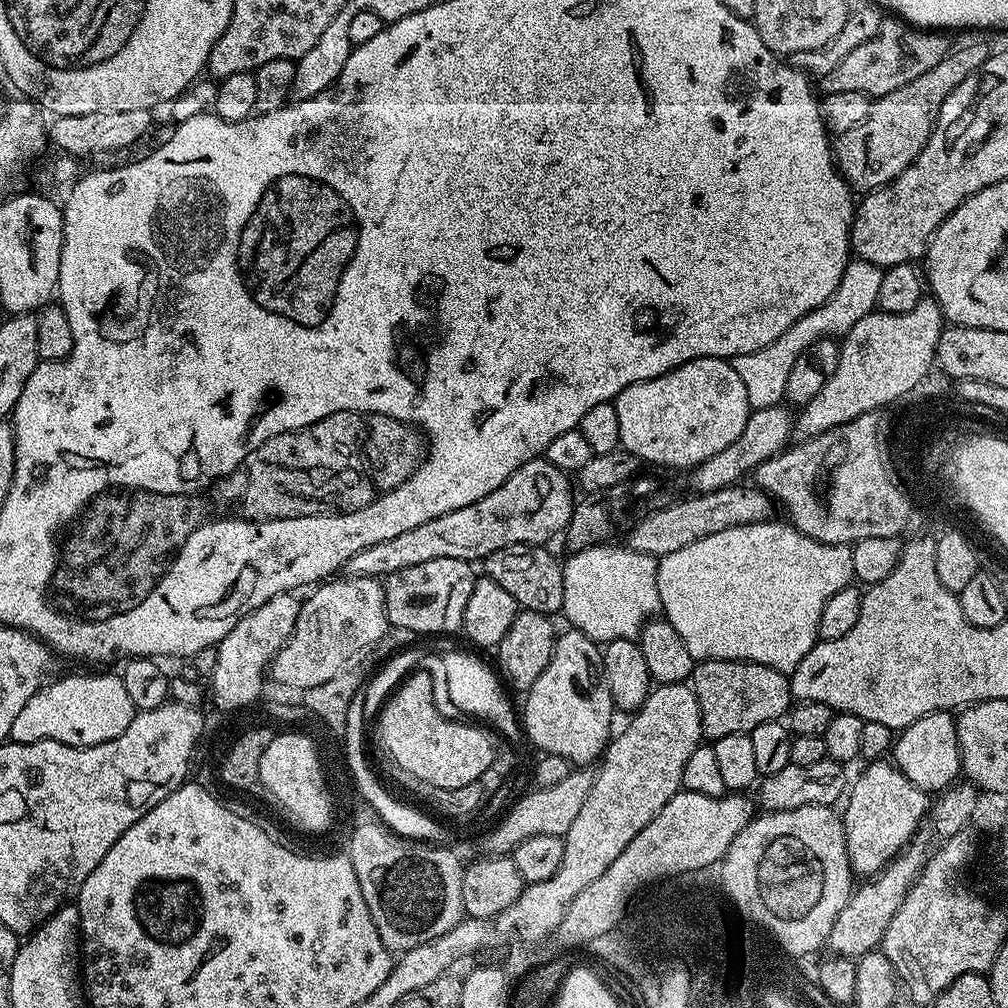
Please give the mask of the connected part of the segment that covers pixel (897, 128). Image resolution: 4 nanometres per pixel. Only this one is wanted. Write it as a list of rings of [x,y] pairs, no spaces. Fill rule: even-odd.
[[[968,44],[965,48],[949,51],[948,56],[938,62],[926,74],[898,86],[890,94],[872,100],[872,110],[866,122],[851,130],[839,133],[834,140],[834,159],[841,176],[857,193],[867,194],[873,188],[889,184],[898,174],[906,170],[918,158],[926,146],[936,125],[942,102],[972,72],[980,71],[990,55],[990,48],[984,44]]]

